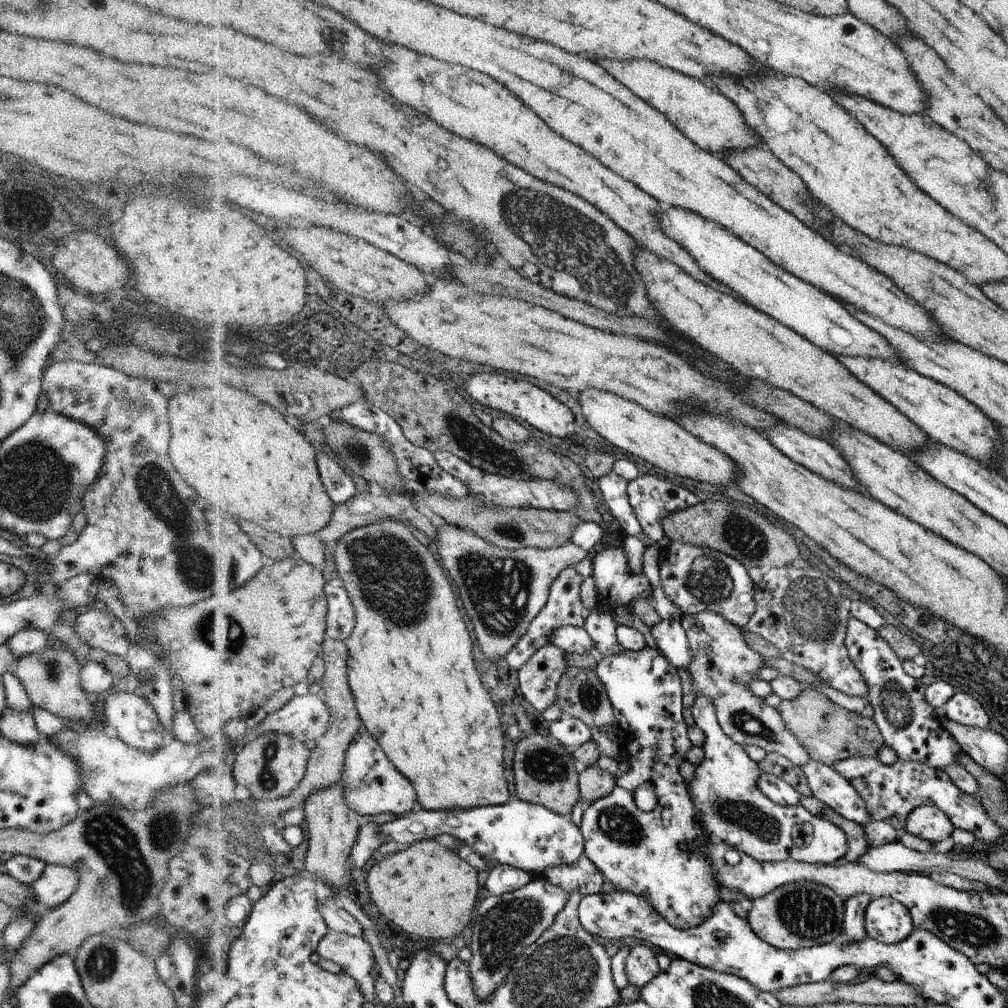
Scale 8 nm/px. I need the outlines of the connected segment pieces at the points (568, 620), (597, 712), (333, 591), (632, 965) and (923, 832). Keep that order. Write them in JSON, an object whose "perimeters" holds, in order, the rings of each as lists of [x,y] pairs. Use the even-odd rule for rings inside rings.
{"perimeters":[[[[570,566],[566,570],[562,570],[552,582],[550,592],[548,592],[548,600],[546,606],[540,610],[540,614],[530,622],[526,634],[519,638],[514,647],[506,654],[504,662],[512,668],[512,670],[520,670],[525,662],[528,662],[535,652],[546,645],[550,645],[550,636],[554,630],[562,628],[562,626],[575,626],[582,628],[585,619],[582,617],[582,600],[580,599],[580,585],[582,584],[583,577],[576,572],[575,566]]],[[[570,667],[558,687],[558,706],[563,713],[583,720],[588,728],[602,728],[615,724],[616,714],[613,712],[613,703],[595,670]]],[[[340,580],[328,582],[325,588],[326,594],[329,597],[329,627],[327,628],[327,636],[336,640],[346,641],[352,636],[358,620],[356,620],[356,606],[354,606],[348,590],[342,588],[340,584],[342,584]]],[[[646,944],[631,948],[624,966],[628,982],[640,989],[648,986],[660,974],[656,954]]],[[[924,805],[910,812],[905,830],[918,838],[938,843],[951,836],[954,824],[942,809],[934,805]]]]}

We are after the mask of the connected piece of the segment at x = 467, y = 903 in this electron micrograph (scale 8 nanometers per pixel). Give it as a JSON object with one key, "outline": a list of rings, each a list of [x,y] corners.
{"outline":[[[436,839],[414,843],[410,848],[387,855],[370,870],[369,892],[378,909],[407,934],[422,938],[456,938],[476,911],[478,872],[458,851]]]}

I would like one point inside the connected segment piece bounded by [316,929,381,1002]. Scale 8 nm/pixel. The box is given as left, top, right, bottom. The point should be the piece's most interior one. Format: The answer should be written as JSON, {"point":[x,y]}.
{"point":[353,953]}

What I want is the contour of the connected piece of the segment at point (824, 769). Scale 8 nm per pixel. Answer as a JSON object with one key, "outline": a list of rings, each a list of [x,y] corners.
{"outline":[[[810,760],[801,767],[813,796],[848,820],[868,824],[872,817],[860,793],[830,765]]]}

